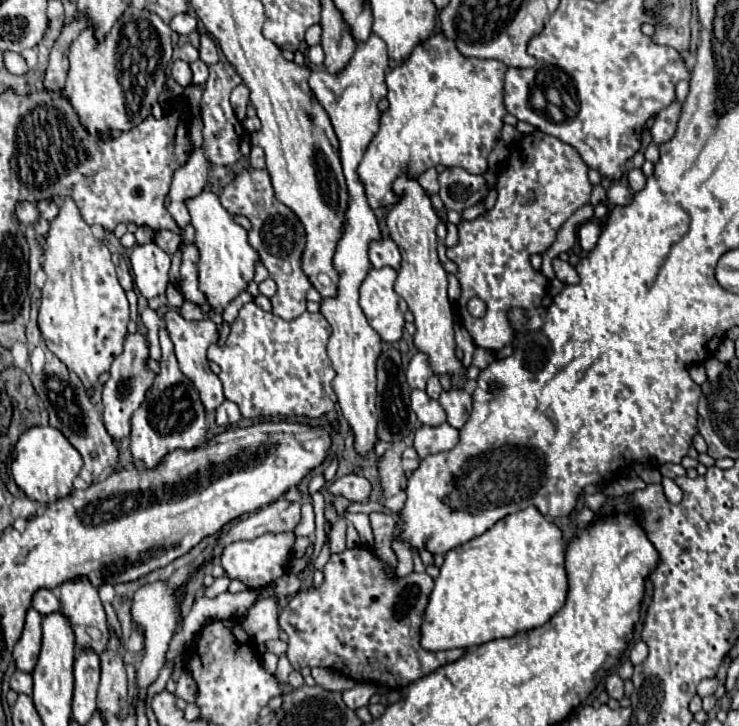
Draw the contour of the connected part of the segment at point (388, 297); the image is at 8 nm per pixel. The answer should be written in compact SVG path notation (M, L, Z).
M381 267L369 269L359 291L359 305L369 321L369 325L381 335L383 341L395 343L403 333L403 315L407 313L407 303L393 291L395 269Z

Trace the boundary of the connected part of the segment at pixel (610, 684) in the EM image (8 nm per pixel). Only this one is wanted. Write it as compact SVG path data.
M613 673L613 675L607 677L607 685L605 687L607 687L607 693L613 699L621 699L623 697L623 679L617 673Z

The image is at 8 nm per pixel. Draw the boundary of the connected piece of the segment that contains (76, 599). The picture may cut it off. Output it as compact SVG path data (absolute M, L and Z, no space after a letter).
M65 581L59 591L61 611L71 621L77 651L81 651L83 647L91 647L101 653L107 645L109 627L97 589L93 589L89 581Z

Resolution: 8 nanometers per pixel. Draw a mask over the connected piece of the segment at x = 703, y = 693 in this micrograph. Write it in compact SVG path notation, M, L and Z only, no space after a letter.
M716 678L704 679L697 686L697 694L703 698L713 694L718 688L719 683Z

